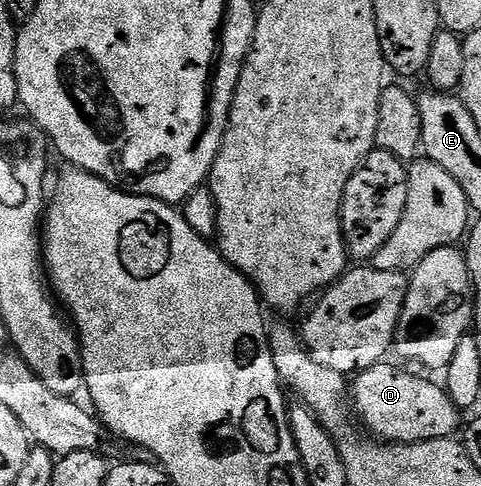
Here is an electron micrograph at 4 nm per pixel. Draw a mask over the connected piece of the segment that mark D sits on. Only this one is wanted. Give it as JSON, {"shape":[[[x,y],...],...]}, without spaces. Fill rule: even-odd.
{"shape":[[[387,361],[378,363],[354,376],[349,387],[349,403],[358,422],[376,440],[385,443],[452,438],[461,427],[461,409],[449,397],[446,386],[439,384],[438,387],[431,379],[422,379],[411,371],[402,371],[389,364]]]}

